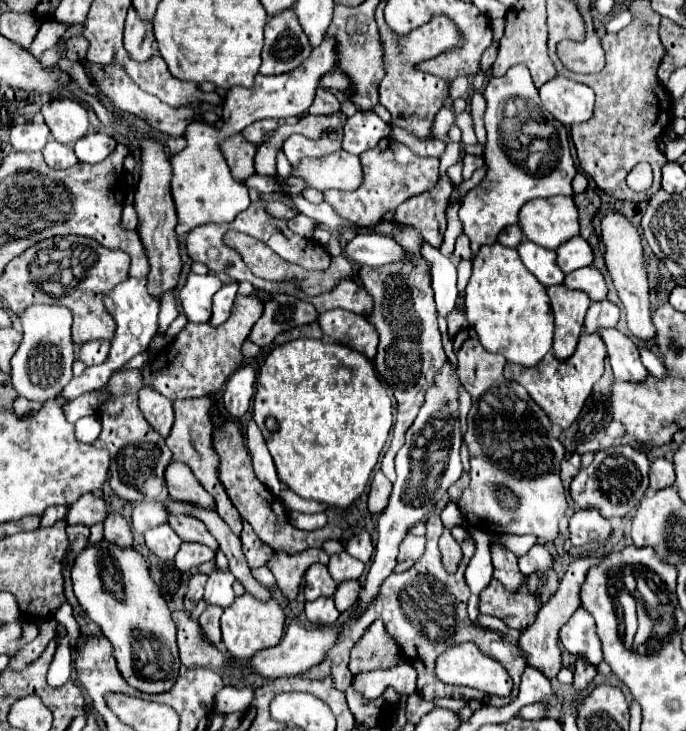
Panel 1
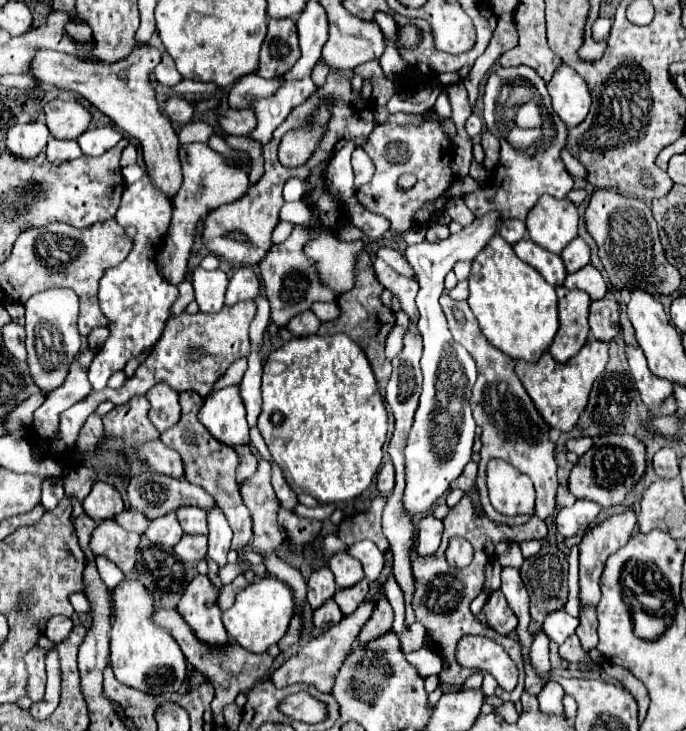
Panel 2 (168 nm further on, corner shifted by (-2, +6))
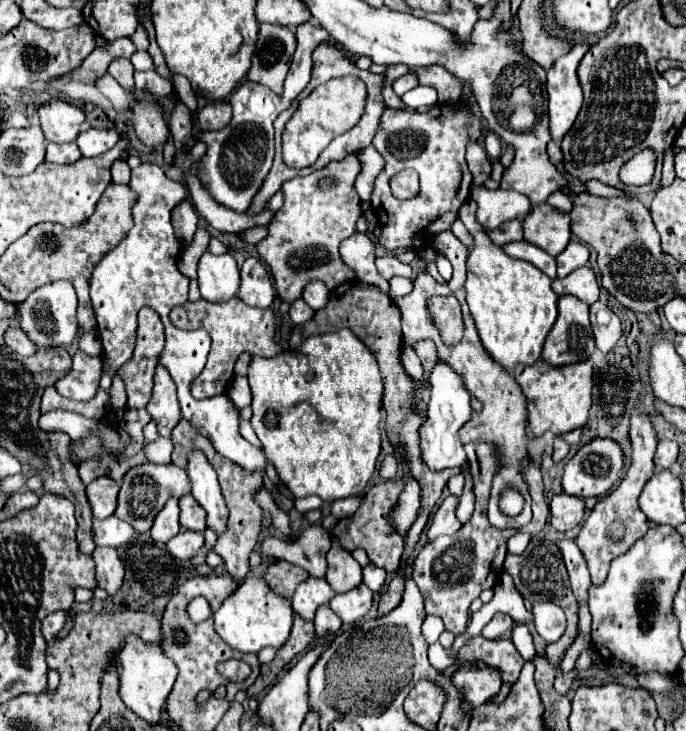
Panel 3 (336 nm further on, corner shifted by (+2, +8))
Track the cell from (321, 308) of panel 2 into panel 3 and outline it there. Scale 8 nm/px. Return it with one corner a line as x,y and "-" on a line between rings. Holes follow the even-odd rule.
312,280
310,284
306,284
306,290
302,290
302,298
306,300
306,304
310,304
314,310
320,310
326,306
328,302
328,288
326,284
322,284
320,280

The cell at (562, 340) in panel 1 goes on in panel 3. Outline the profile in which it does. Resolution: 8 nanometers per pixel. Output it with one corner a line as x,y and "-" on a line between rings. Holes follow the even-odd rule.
562,296
558,300
558,318
544,342
542,350
542,360
546,360
552,366
566,366
566,364
578,364
582,360
588,360
594,352
594,334
590,328
590,316
588,316
588,306
574,298
574,296

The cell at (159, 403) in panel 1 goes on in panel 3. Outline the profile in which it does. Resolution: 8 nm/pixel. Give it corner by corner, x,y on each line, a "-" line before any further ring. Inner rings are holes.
162,364
156,368
154,392
152,392
152,398
146,406
146,410
152,416
152,420
158,424
160,436
170,438
174,426
180,420
180,406
178,406
178,398
176,398
176,386
170,378
170,372

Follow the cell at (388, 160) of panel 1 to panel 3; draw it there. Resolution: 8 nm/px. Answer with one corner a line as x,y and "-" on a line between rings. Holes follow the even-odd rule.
464,98
450,102
450,104
436,104
432,112
402,112
386,108
384,116
380,120
380,128
374,136
376,150
384,156
386,168
380,172
380,176
374,182
374,194
372,194
372,208
378,214
382,236
378,238
378,244
394,252
396,248
412,248
412,240
420,234
426,234
430,224
440,220
442,216
450,214
450,228
454,220
458,218
458,210
462,206
460,188
464,178
468,178
466,168
466,146
472,138
476,142
484,136
482,120
474,114
474,110
468,106
-
416,164
416,170
420,174
420,196
418,200
398,200
390,192
390,178
398,174
404,166
412,168

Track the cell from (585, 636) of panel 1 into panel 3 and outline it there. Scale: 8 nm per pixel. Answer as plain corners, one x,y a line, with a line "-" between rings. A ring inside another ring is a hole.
534,602
532,616
536,624
536,632
544,642
556,642
564,634
564,612
560,606
552,602

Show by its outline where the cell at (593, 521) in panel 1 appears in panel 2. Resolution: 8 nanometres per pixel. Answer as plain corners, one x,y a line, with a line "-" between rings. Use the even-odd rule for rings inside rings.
576,500
574,506
562,508
556,518
556,528
562,536
576,536
596,524
600,506
590,500

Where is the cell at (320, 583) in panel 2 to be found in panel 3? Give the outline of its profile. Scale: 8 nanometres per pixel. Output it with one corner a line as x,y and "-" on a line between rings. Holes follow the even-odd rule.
308,578
296,588
292,596
292,608
296,616
302,616
304,620
314,620
316,610
328,604
334,598
334,594
336,592
324,578

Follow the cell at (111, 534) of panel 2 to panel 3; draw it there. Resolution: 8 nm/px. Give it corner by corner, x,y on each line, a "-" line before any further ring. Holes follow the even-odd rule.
96,548
92,554
96,562
96,586
104,588
110,596
118,592
124,578
124,566
114,548

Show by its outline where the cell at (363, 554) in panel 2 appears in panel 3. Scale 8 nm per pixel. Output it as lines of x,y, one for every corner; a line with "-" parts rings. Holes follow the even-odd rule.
368,564
364,568
364,584
374,590
374,592
382,592
384,588
384,582
386,582
386,570
374,566
374,564

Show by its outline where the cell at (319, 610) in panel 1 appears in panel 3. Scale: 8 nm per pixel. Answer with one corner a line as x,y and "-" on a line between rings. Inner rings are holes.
320,606
316,612
316,618
314,618
314,626
316,626
316,634
320,638
326,638
340,630
342,620
330,610
330,606

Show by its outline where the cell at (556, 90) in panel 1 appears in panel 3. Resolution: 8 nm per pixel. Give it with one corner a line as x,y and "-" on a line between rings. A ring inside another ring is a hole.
576,44
548,70
550,136
558,144
562,142
562,136
566,136
566,132
572,128
582,108
582,88
576,76
576,68
586,50
588,44

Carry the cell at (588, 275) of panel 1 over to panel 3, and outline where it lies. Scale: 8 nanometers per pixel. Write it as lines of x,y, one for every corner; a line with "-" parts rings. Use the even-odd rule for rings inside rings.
582,266
578,270
574,270
572,274
568,274
566,278
556,278
552,282
552,288
554,288
554,292
558,296
572,294
572,296
580,298
588,306
594,304
598,300
598,294
600,294
596,274
592,272
590,266

